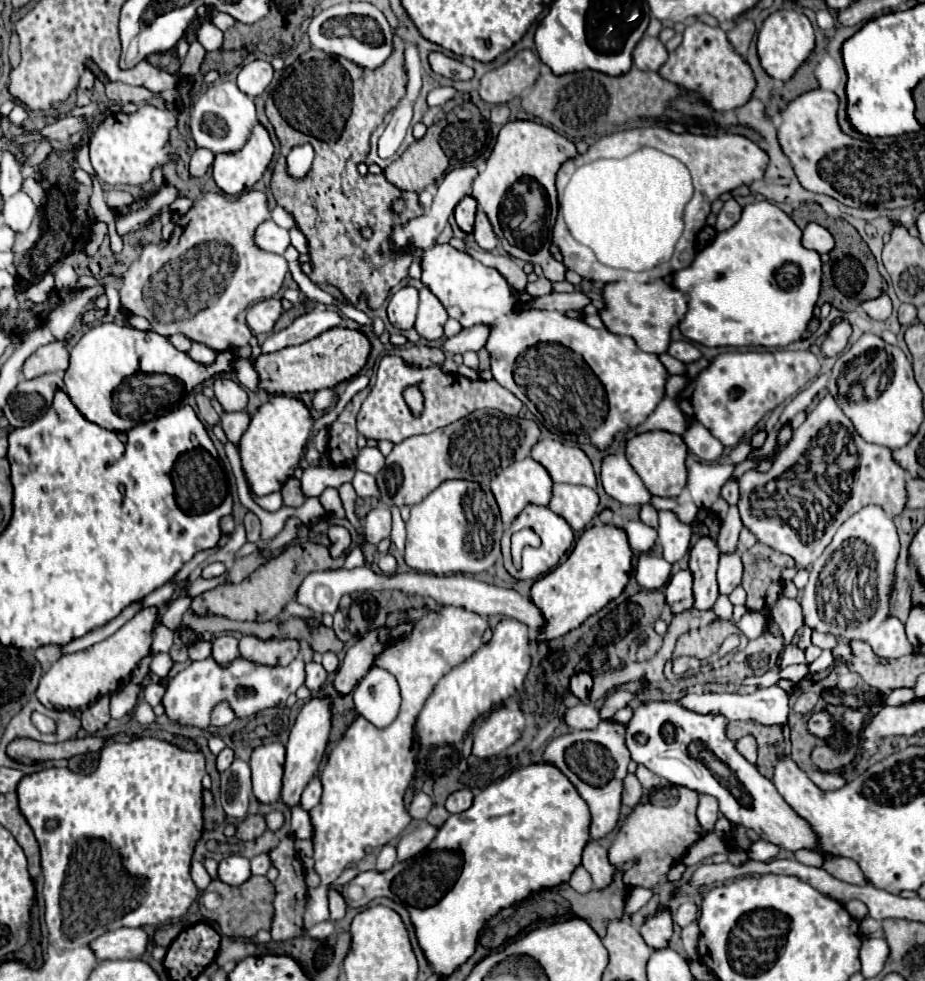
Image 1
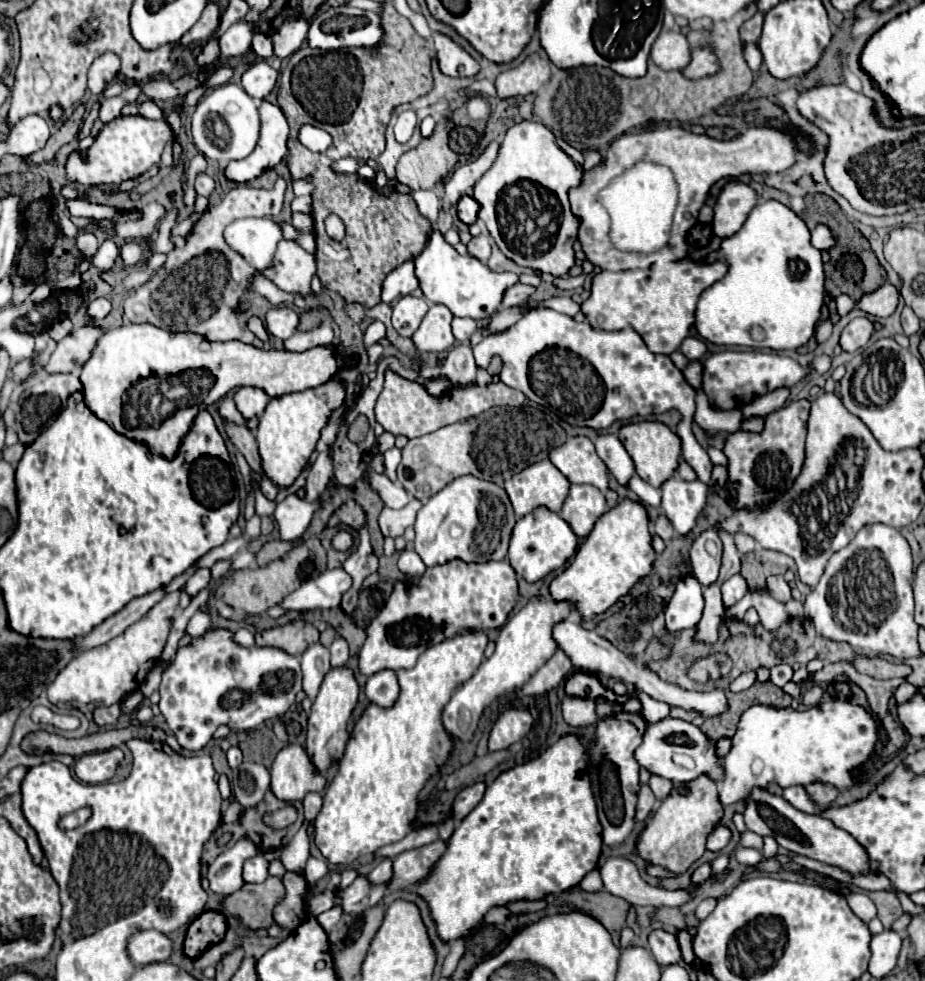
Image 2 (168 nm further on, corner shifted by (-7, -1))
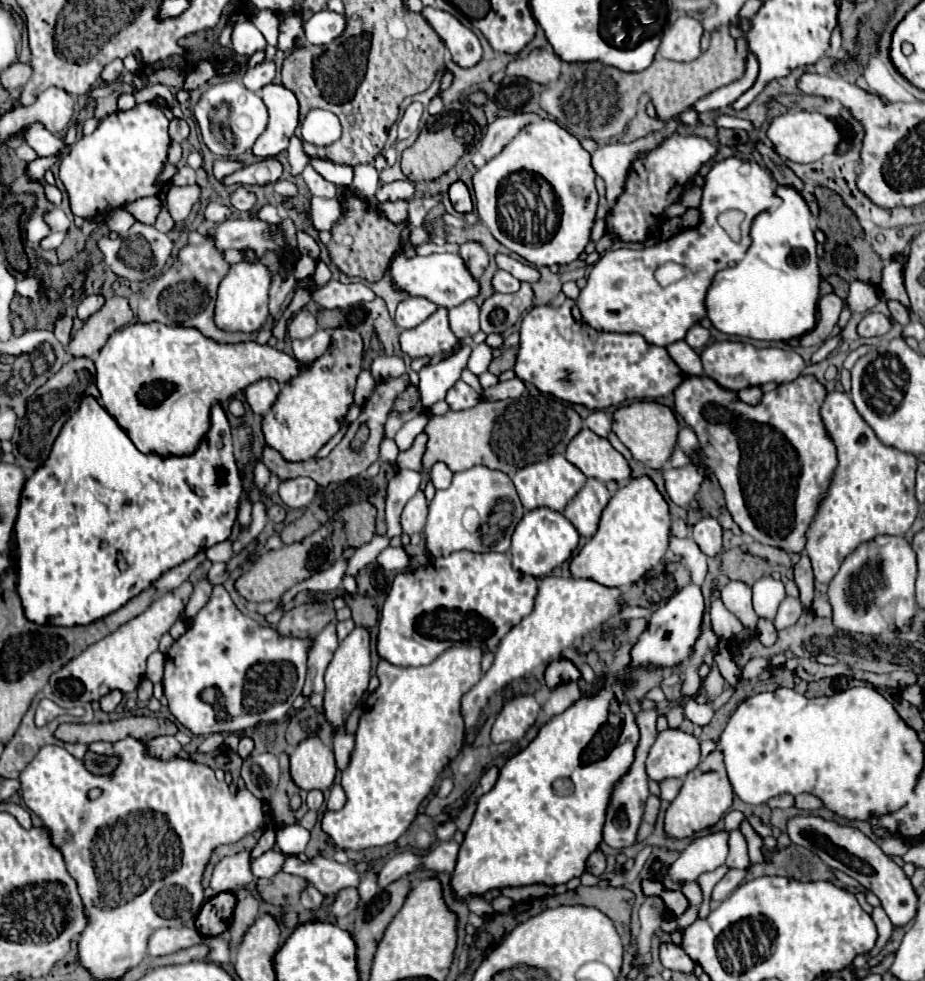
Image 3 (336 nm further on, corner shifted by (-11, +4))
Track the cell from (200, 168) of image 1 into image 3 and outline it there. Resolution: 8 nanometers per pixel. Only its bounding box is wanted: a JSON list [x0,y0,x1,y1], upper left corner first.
[214,159,246,179]

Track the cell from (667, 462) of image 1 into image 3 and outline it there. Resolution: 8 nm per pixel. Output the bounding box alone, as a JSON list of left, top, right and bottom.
[612,401,678,469]

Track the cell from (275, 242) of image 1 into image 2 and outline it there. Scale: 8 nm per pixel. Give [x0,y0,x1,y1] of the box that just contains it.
[226,218,282,270]

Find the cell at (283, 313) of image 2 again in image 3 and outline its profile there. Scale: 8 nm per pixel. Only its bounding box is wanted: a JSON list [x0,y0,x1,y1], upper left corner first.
[288,309,318,339]

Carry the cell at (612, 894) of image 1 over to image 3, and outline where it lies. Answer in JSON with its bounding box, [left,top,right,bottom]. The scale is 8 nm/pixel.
[580,887,634,945]

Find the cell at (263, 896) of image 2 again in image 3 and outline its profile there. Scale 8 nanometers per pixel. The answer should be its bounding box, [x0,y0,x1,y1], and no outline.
[258,873,308,907]

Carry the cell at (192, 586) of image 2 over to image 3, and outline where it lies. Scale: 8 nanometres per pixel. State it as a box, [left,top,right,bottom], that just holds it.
[184,579,212,623]

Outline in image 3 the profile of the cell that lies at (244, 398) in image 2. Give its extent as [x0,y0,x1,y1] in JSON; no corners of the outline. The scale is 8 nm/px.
[244,379,280,415]

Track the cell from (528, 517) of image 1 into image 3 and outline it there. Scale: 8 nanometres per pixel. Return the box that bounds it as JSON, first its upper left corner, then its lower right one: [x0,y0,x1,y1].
[512,507,578,577]

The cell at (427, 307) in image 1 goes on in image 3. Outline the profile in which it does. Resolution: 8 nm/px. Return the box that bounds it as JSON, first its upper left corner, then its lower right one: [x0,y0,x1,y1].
[400,307,458,357]

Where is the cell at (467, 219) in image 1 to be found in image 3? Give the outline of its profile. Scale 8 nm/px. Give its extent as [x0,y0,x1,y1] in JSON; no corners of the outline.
[448,181,472,213]

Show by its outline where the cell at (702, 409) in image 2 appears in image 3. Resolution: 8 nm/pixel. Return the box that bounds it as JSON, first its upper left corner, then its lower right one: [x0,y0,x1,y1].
[666,341,702,375]

